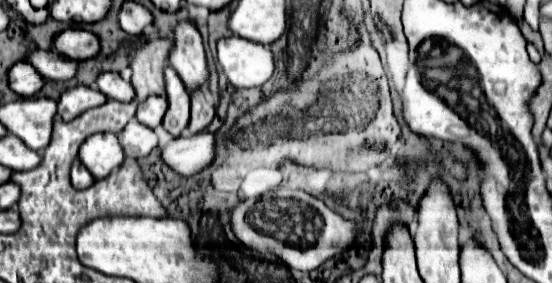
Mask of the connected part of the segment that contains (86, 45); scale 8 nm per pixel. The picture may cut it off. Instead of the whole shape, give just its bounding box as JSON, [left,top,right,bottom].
[52,28,100,62]

